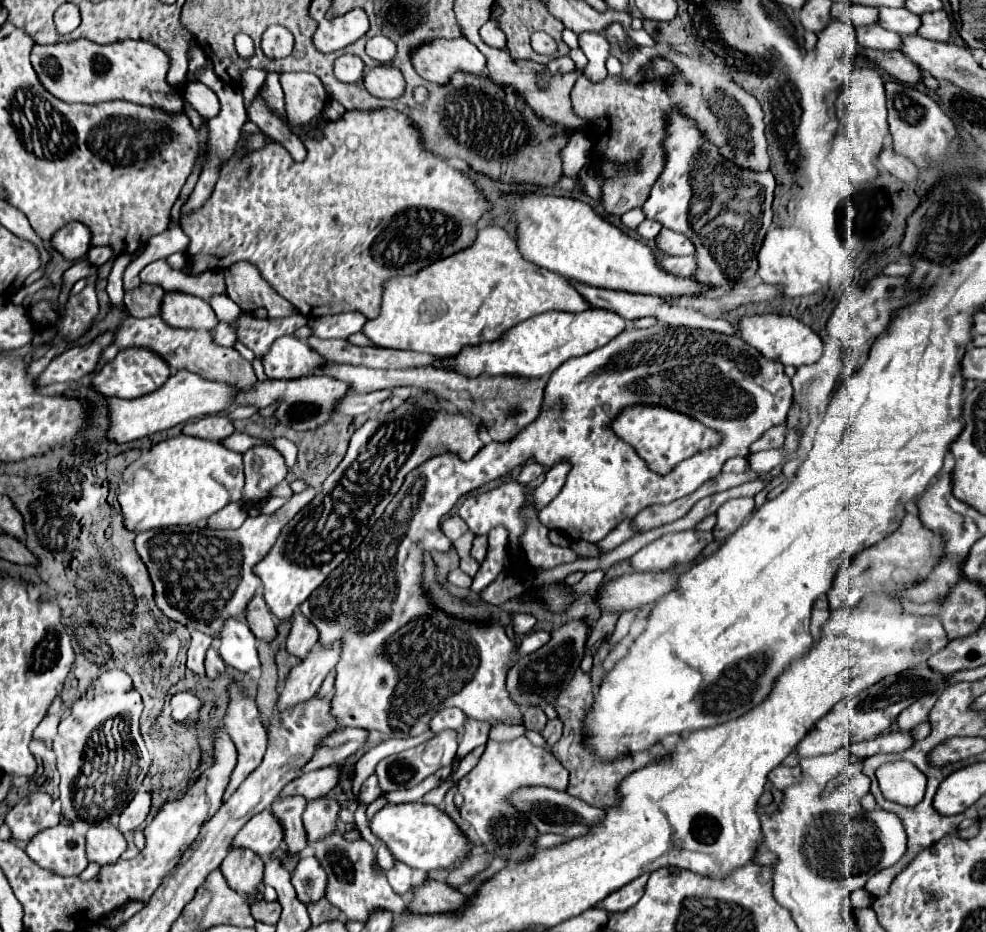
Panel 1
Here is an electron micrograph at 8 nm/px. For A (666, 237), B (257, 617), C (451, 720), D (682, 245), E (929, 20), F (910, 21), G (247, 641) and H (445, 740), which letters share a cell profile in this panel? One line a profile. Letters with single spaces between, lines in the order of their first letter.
A D
B
C
E
F
G
H

